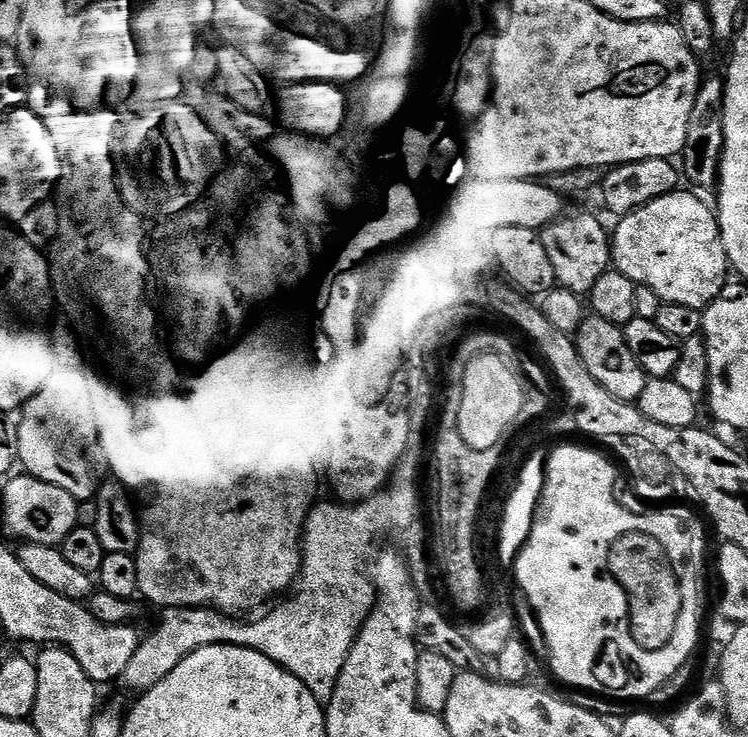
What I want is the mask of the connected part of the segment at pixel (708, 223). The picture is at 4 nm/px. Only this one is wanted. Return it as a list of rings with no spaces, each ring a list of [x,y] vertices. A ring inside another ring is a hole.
[[[687,190],[672,192],[663,196],[643,209],[636,228],[636,237],[632,240],[632,269],[630,275],[638,284],[643,284],[659,296],[667,305],[690,306],[707,309],[725,295],[730,272],[730,248],[724,245],[724,236],[720,233],[720,224],[712,213],[712,208],[704,200],[691,196]]]

